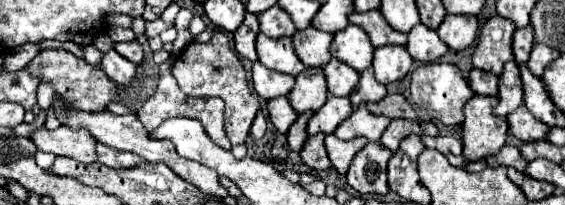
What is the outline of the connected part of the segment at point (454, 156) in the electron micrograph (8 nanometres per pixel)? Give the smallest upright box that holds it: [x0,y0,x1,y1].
[422,137,466,167]

